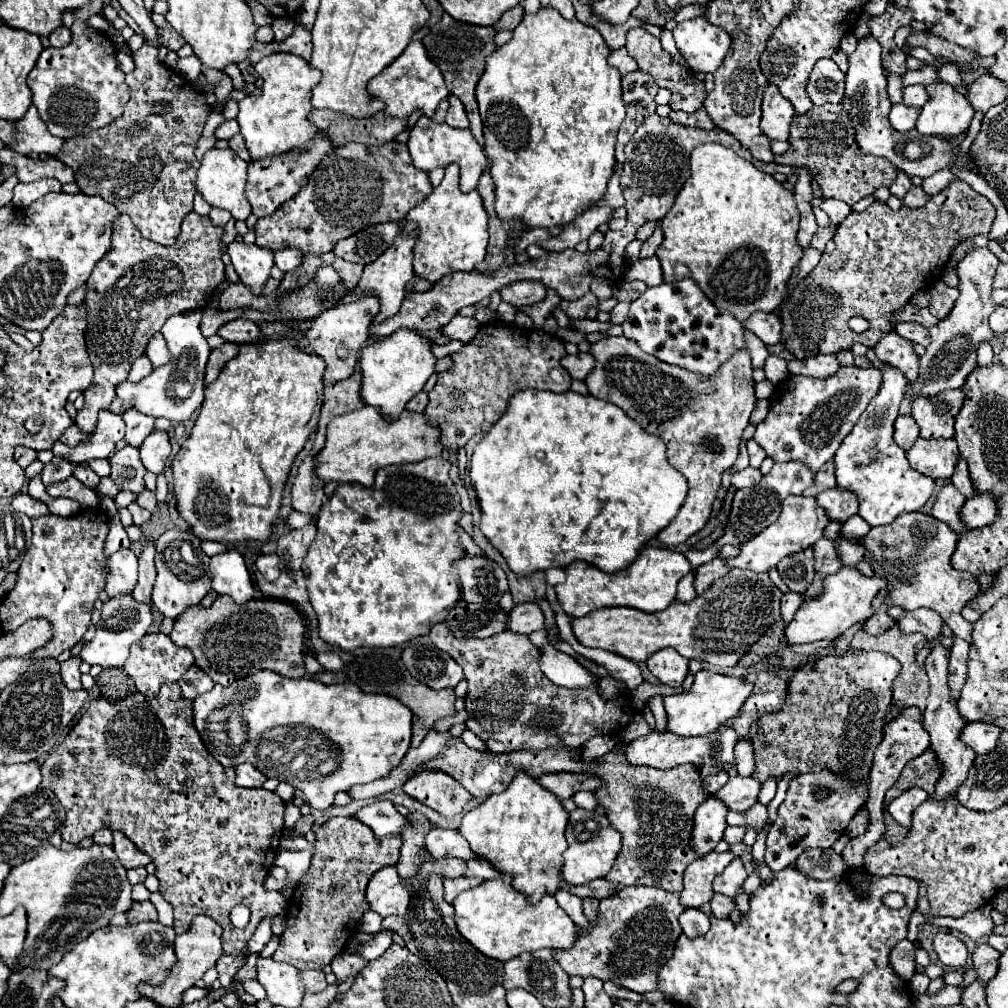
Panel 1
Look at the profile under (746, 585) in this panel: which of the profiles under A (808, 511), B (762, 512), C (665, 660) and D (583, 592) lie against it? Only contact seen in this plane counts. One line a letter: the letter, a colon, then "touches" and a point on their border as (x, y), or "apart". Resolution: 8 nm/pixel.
A: touches (749, 569)
B: apart
C: touches (665, 648)
D: touches (625, 606)

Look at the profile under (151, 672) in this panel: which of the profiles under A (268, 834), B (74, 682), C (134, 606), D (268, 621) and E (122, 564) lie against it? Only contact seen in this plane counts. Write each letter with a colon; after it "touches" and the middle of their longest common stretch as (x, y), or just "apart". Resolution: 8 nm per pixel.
A: touches (157, 692)
B: apart
C: touches (131, 646)
D: touches (182, 646)
E: apart

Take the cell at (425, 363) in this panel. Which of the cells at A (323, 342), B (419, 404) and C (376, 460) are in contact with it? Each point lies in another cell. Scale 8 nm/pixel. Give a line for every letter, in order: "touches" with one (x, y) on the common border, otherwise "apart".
A: touches (359, 353)
B: touches (412, 398)
C: touches (383, 414)

